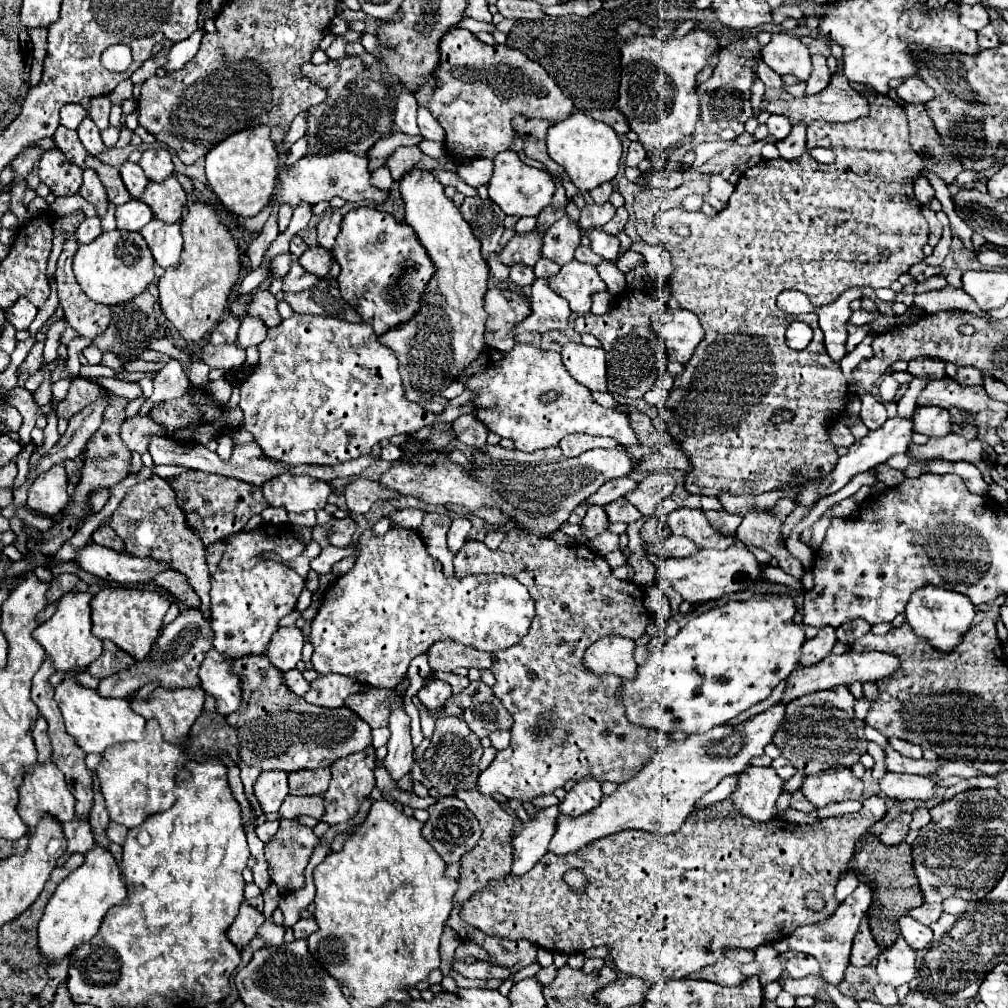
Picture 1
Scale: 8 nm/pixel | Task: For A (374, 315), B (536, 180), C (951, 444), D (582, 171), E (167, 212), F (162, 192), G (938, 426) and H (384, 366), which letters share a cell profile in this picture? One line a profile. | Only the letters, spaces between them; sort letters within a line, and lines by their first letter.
A
B
C
D
E F
G
H

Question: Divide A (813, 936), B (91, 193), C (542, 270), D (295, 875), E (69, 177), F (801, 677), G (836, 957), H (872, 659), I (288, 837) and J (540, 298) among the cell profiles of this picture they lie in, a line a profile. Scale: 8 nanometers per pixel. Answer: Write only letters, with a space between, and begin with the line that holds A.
A G
B
C
D I
E
F H
J

